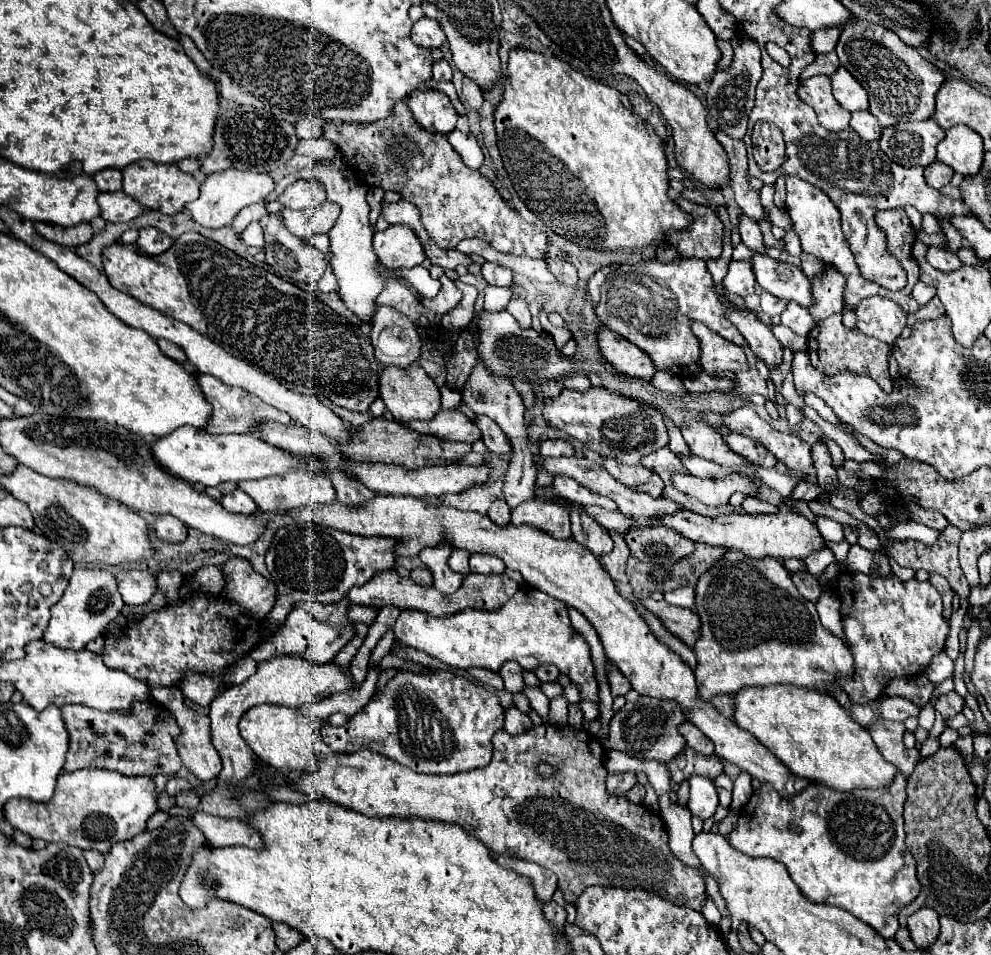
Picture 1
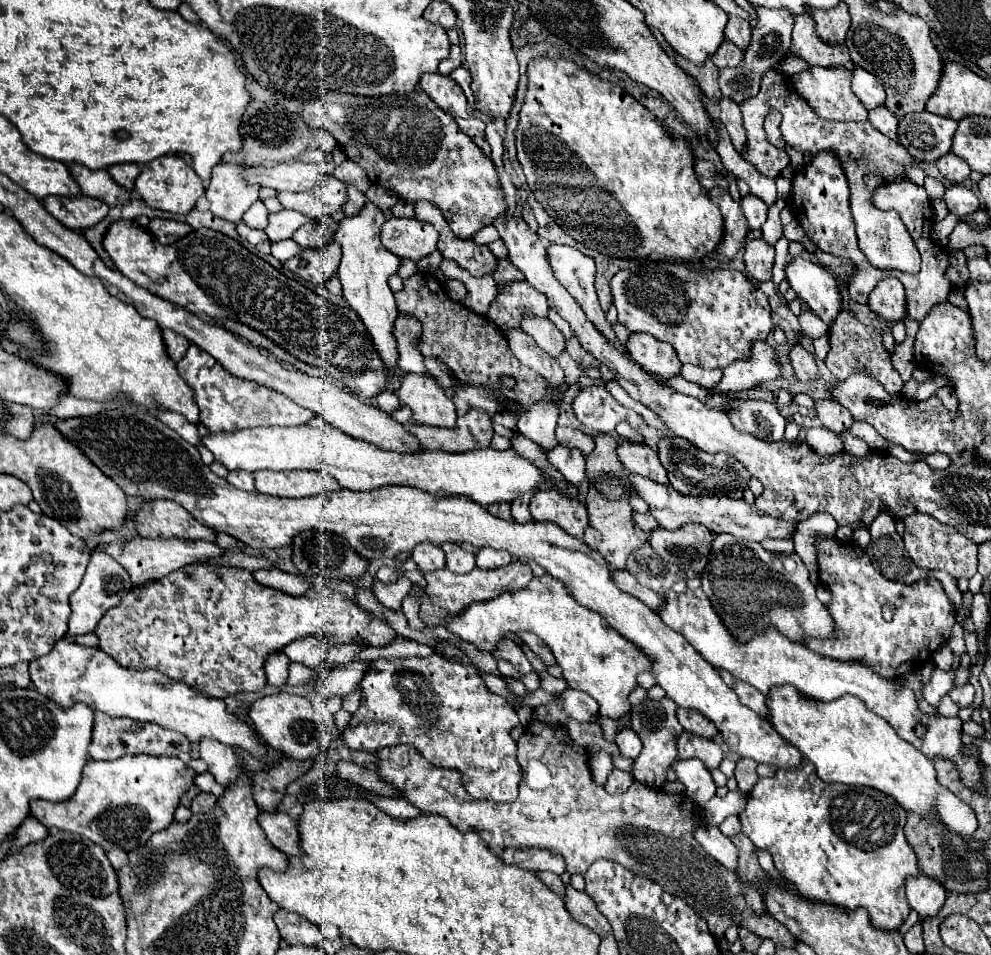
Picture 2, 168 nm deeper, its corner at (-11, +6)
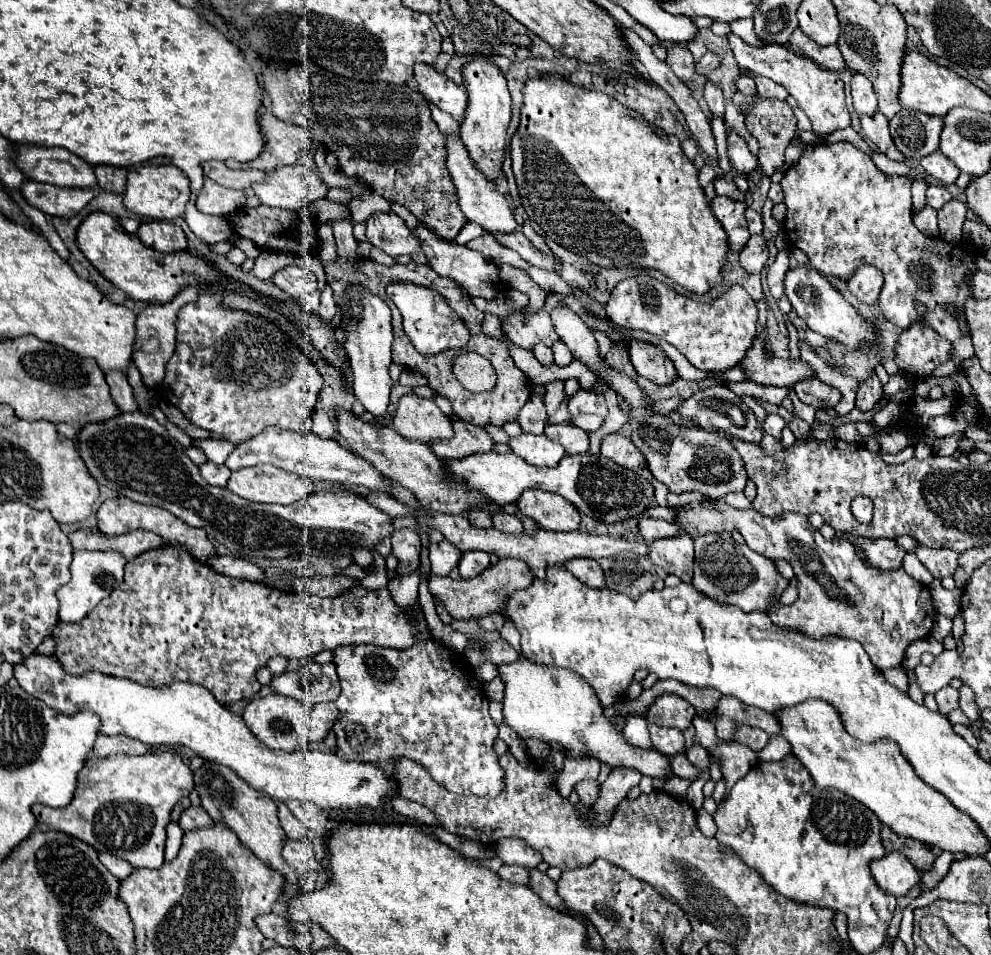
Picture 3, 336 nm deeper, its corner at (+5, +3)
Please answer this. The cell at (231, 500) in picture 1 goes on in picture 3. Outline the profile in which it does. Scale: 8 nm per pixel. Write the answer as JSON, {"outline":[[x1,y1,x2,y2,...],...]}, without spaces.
{"outline":[[208,461,206,465,200,467,202,471,202,477,210,483,210,485,216,485,216,487,226,487,228,483,228,475,230,475,230,469,226,465,216,465,212,461]]}

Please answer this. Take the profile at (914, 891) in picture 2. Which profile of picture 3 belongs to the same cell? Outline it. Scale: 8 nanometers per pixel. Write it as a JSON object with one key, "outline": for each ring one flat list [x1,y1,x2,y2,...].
{"outline":[[886,853,884,859,872,861,872,877,894,897,906,897,920,885,920,873,902,853]]}

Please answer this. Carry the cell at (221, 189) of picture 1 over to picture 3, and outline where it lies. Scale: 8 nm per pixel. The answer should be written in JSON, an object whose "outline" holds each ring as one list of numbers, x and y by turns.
{"outline":[[204,179,204,187,196,199,198,211,206,215,228,215,234,213,236,209,242,209,246,203,246,193,244,191,234,191,226,189,222,185,216,185,216,181]]}

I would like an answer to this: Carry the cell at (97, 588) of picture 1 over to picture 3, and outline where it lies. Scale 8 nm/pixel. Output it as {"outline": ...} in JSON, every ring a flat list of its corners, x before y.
{"outline":[[76,551,70,565,72,579,58,589,56,597,60,601,58,621,60,623,78,623,82,621,104,597,108,597,120,583,124,575,124,557,114,551]]}

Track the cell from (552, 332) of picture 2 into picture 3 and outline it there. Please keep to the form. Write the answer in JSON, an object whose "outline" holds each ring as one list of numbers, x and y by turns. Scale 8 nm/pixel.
{"outline":[[534,345,530,351,534,353,534,357,536,357,542,365,552,365,552,363,554,363,552,349,550,349,550,347,546,347,546,345]]}

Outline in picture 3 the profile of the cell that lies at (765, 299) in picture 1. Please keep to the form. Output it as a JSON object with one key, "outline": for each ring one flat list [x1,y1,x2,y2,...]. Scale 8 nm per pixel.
{"outline":[[780,251,776,255,776,261,768,269,768,289,770,289,774,299,784,297,782,281,784,281,784,275,788,271,788,255,790,255,790,251]]}

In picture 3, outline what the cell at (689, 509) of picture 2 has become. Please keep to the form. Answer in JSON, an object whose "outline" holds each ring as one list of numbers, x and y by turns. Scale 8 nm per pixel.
{"outline":[[696,501,686,503,682,507,676,507,674,523,686,531,692,539,704,535,704,533,732,533,734,529,742,533,748,547,768,559,786,559,794,567,794,573,798,577,798,589,800,597,792,607,786,609,768,609,768,615,774,625,780,625,782,629,800,629,800,633,806,633,806,637,844,637,854,639,862,643,864,651,868,653,870,661,876,665,876,669,884,671,890,667,900,667,904,661,906,647,912,641,924,639,930,635,934,625,934,607,930,601,930,591,922,583,914,581,904,569,892,571,892,573,880,573,876,569,868,569,856,555,854,545,844,537,834,537,832,541,826,541,820,531,814,531,808,523,808,519,800,513,782,513,776,517,764,517,754,509,734,509,728,503,720,501]]}

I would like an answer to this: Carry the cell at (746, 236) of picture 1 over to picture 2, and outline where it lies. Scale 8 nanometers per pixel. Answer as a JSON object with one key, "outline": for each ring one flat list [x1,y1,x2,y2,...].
{"outline":[[752,194,742,196,740,206,742,206,744,216,748,218,750,228,752,228,752,230,762,228,762,224,764,224,766,218,768,218,768,206,766,206,758,196,752,196]]}

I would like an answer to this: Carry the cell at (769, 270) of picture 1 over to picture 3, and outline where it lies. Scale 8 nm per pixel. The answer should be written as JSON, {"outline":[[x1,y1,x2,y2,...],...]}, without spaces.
{"outline":[[800,265,800,267,790,269,786,273,784,293,790,299,794,311,798,313,798,317,802,317,812,331,816,331,816,333,820,333,828,339,836,339,836,341,844,343,848,349,854,349,862,343,874,343,876,337,878,337,874,325,864,321,856,313,856,309,848,301,844,301,844,297,828,283,828,279,822,277,810,265]]}

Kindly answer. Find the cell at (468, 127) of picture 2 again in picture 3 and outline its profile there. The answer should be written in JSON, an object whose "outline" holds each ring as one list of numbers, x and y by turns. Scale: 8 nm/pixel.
{"outline":[[430,105,430,111,432,111,432,119,436,121,436,125,442,133,452,133,452,129,458,129,458,121,454,121,448,113,440,113,440,109,436,105]]}

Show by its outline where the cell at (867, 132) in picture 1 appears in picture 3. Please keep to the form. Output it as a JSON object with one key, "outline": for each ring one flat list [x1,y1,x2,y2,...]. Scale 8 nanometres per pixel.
{"outline":[[876,111,874,115,860,115,860,123,862,131,882,153,886,153,892,161,904,161,904,157,896,151,892,137,888,133,888,119,880,111]]}

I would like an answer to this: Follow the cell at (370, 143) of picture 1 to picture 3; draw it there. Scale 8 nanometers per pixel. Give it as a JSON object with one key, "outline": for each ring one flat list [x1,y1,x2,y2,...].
{"outline":[[264,65,264,89,268,91,268,95,270,95,270,99,272,99,272,113,274,113,276,117,280,117,282,121,286,121,286,123,294,123,294,125,300,125,300,127,308,129,308,131,312,133,312,141,314,141,314,143,322,143,330,153,336,155,336,159,338,159,338,169,340,169,344,175,348,175,348,177,358,177,360,181,366,183,366,187,368,187,370,191,382,195,386,201,404,205,410,213,414,213,414,215,418,217,420,223,424,223,424,225,428,225,432,231,436,231,438,237,442,237,442,239,446,239,446,241,452,241,452,239,456,239,456,235,460,233,460,229,468,223,468,219,464,217,464,213,460,213,460,205,456,205,456,189,452,189,452,179,448,177,448,169,446,169,446,165,444,165,444,135,440,133,438,125,432,121,430,109,428,109,428,101,420,95,420,91,418,91,418,87,416,87,414,81,396,87,396,85,384,83,384,81,382,81,382,83,348,81,348,79,336,77,336,75,332,75,332,73,328,73,328,71,320,69,320,67,312,69,312,77,308,77,306,71,300,69,300,67,282,67,280,71,276,71,276,69]]}

